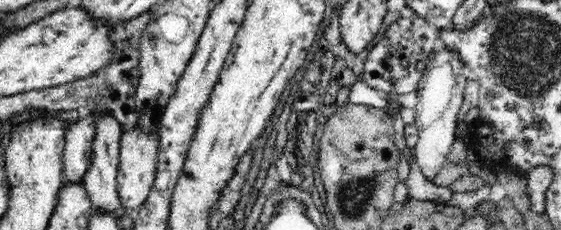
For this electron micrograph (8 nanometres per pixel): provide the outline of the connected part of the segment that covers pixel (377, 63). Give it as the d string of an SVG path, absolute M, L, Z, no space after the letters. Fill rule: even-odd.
M400 17L393 22L382 36L382 42L373 46L365 61L364 82L378 92L396 97L418 91L421 75L430 54L439 46L437 29L424 17ZM396 78L396 84L390 82Z

